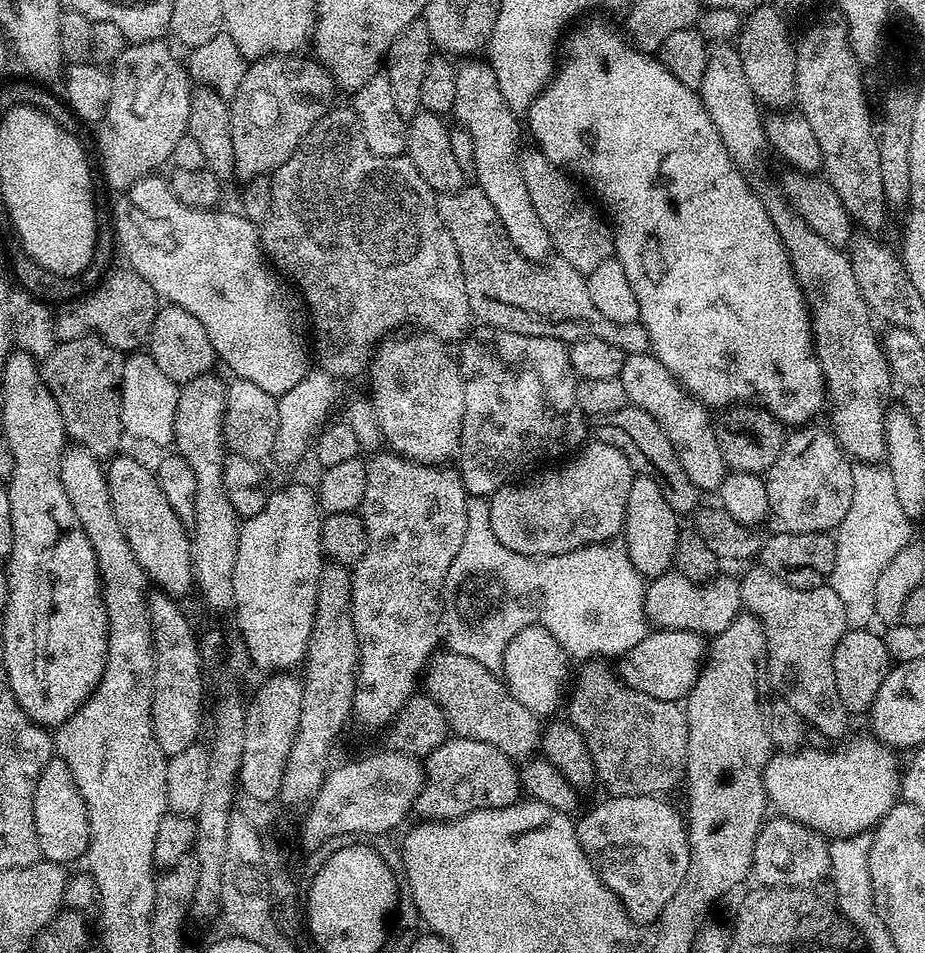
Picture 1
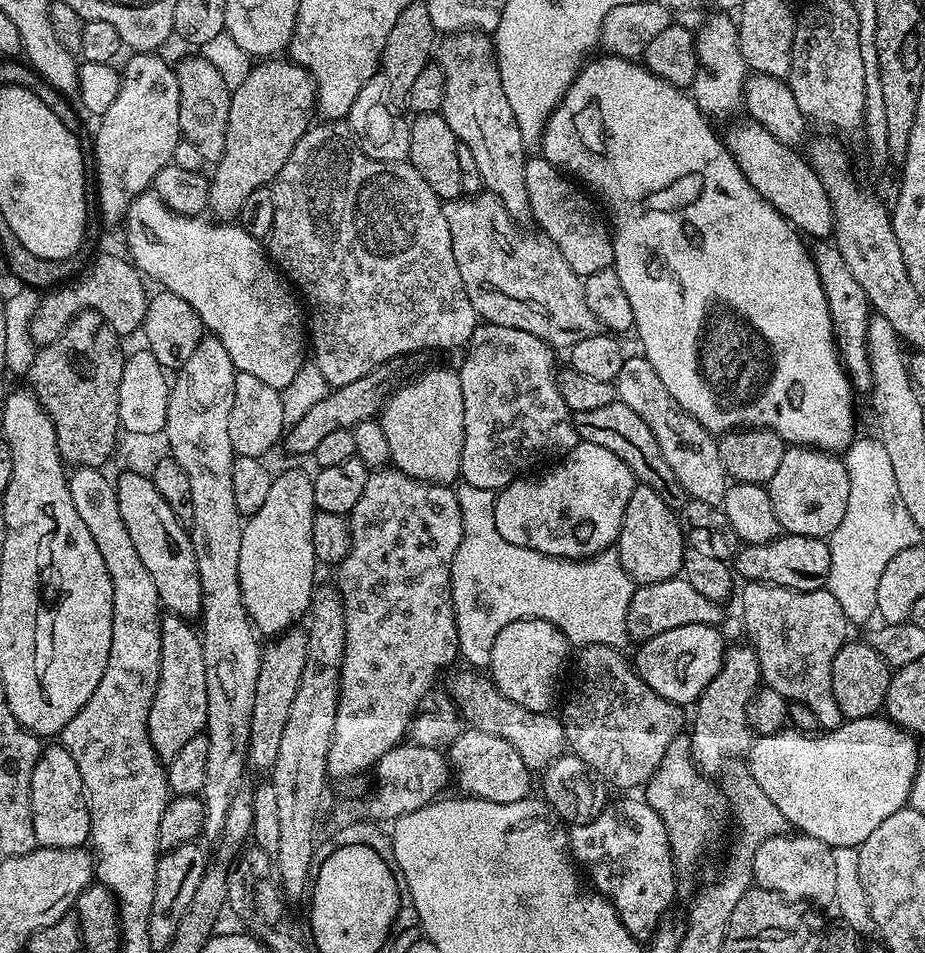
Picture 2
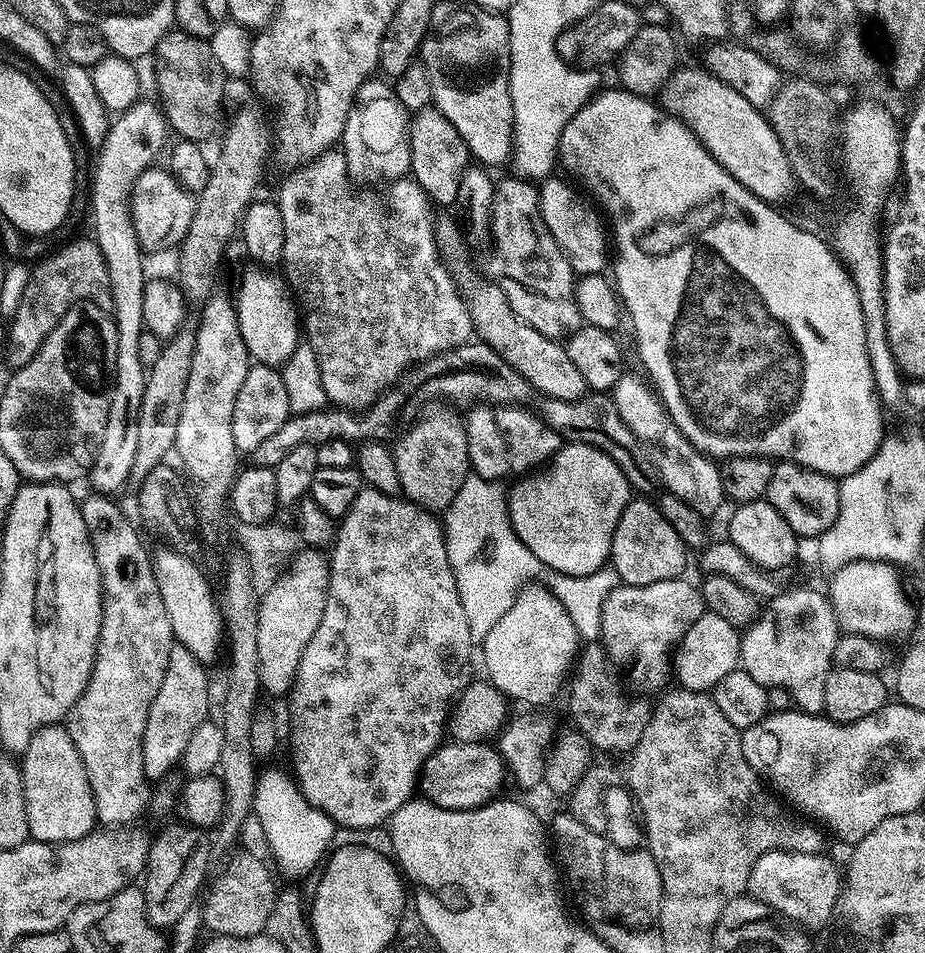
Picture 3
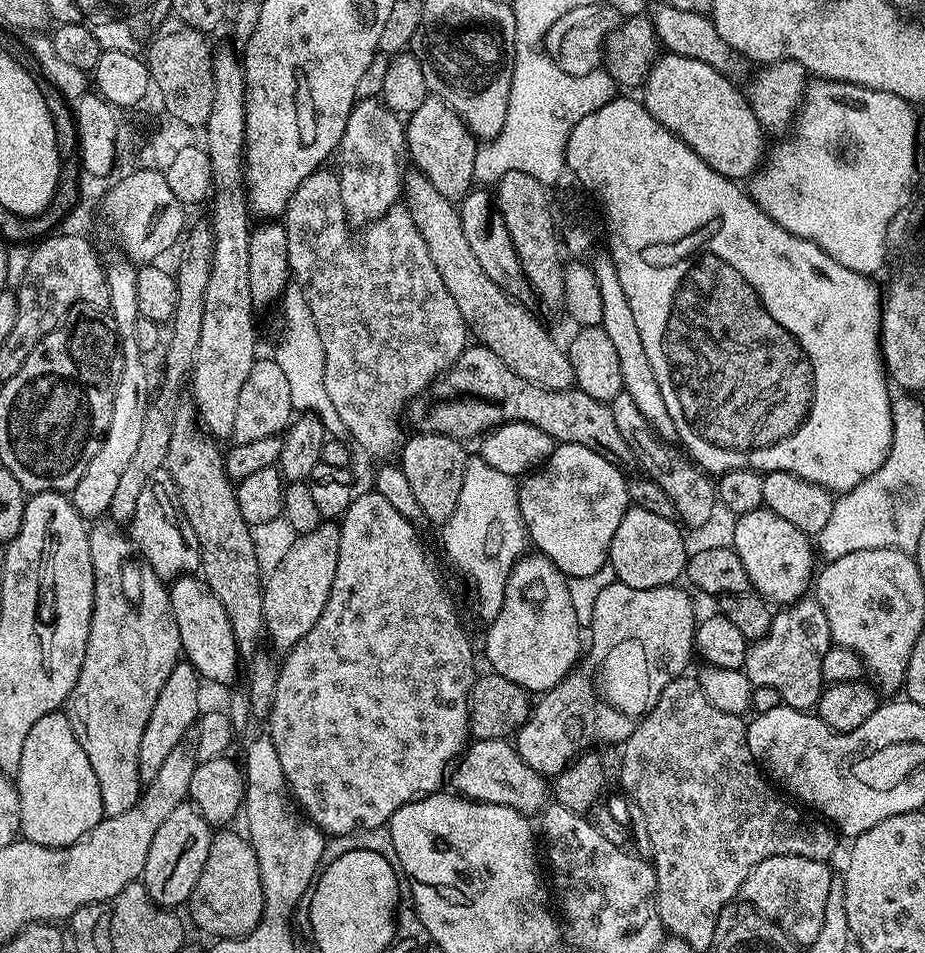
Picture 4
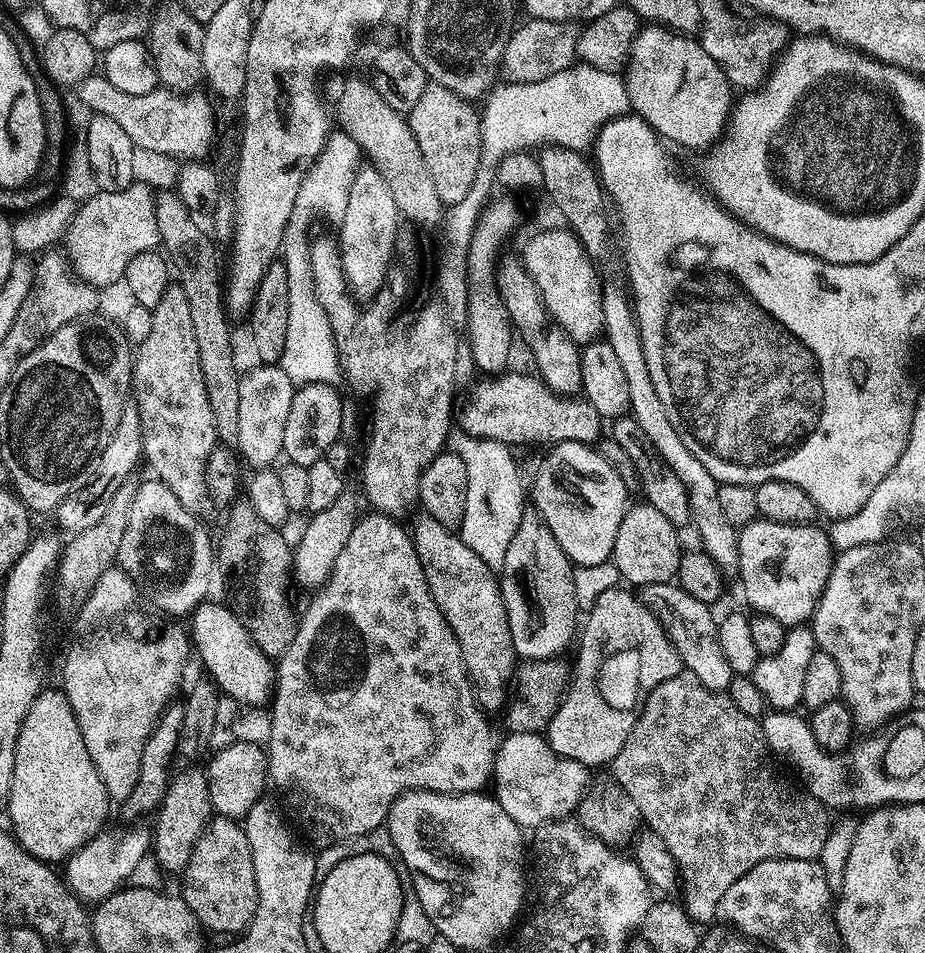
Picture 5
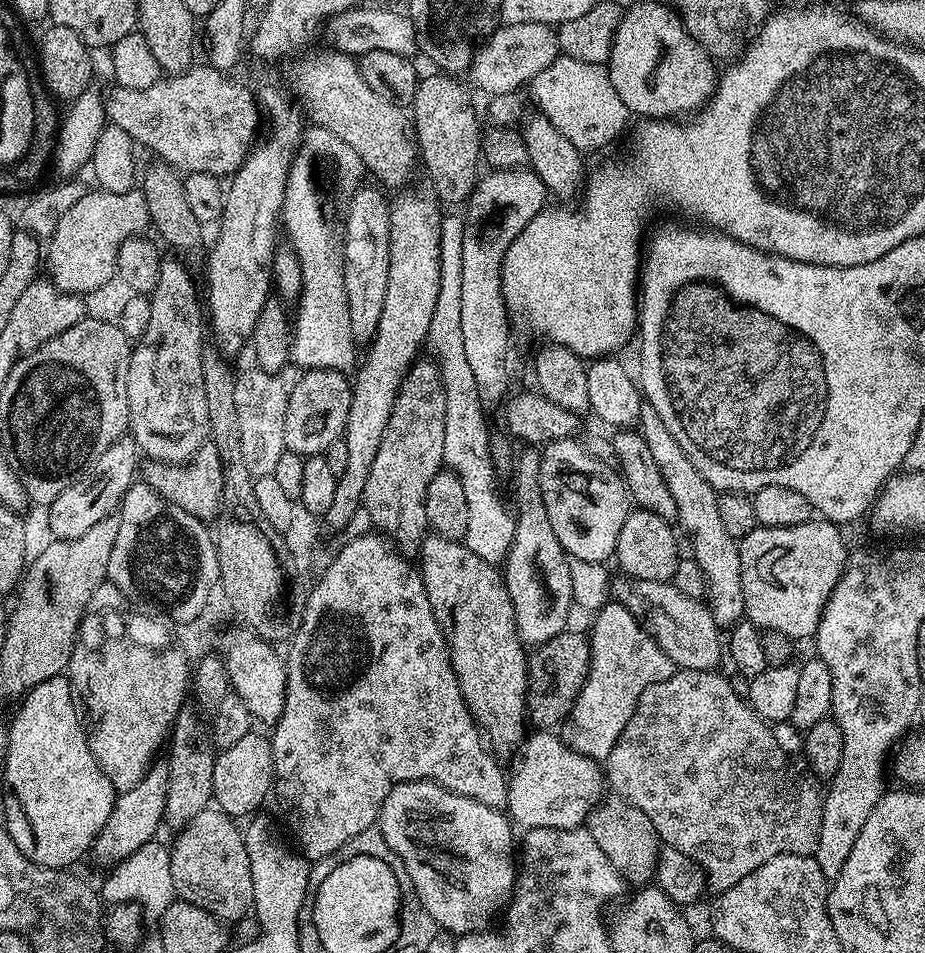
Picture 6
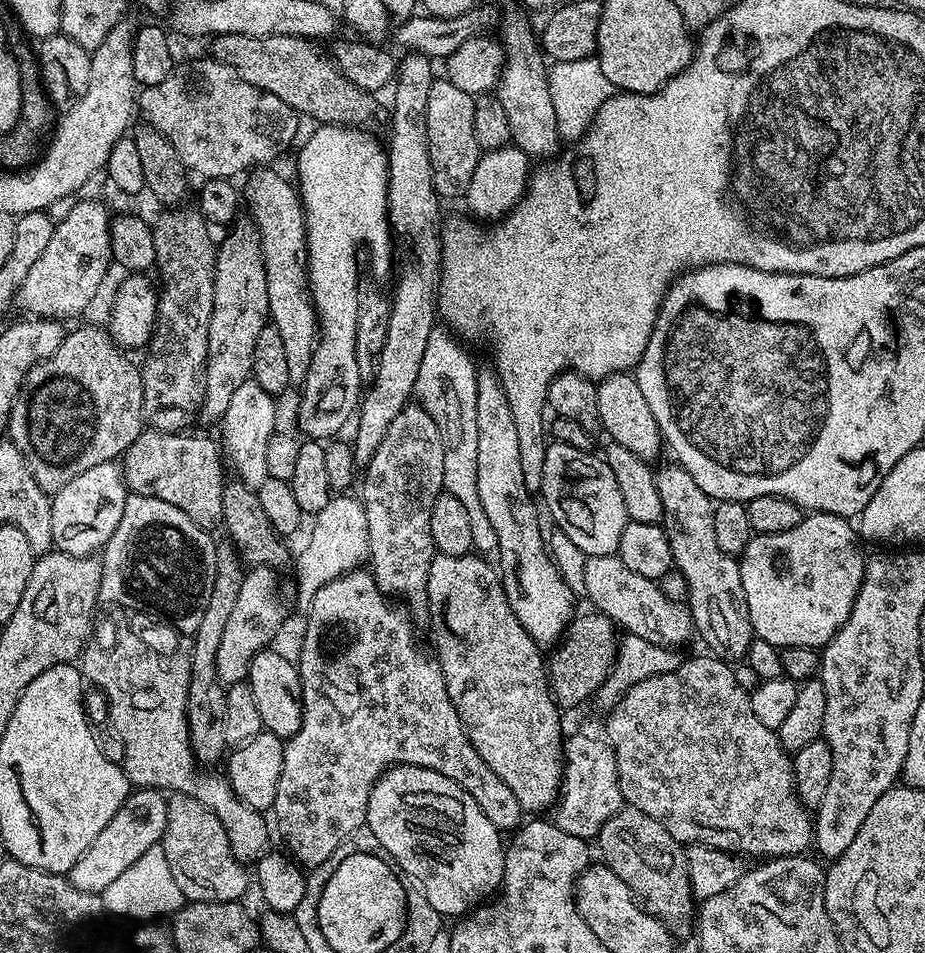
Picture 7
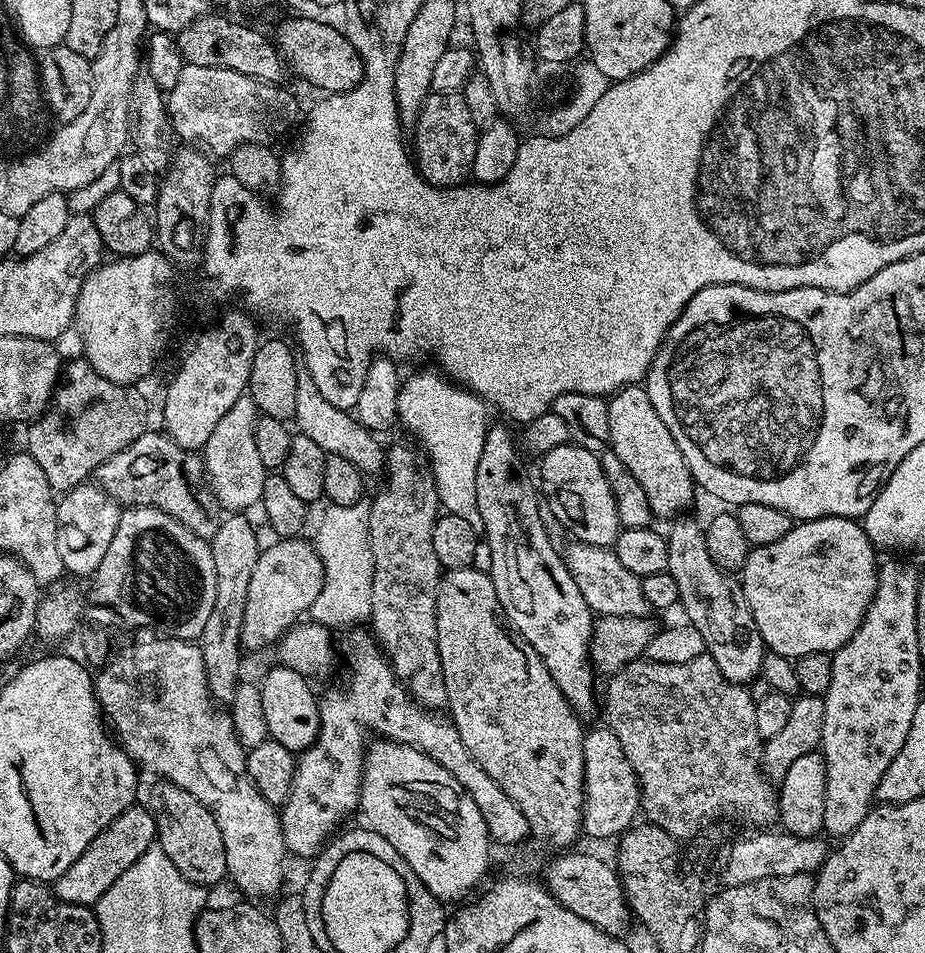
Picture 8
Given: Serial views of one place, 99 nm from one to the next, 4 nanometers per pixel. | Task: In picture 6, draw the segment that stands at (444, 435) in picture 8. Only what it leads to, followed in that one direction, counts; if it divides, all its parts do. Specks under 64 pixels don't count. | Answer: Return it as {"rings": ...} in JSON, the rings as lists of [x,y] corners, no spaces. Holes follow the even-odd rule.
{"rings":[[[463,215],[444,216],[440,247],[442,278],[438,278],[438,302],[434,306],[434,318],[430,321],[427,347],[436,348],[434,360],[440,366],[440,377],[446,394],[444,462],[462,478],[462,486],[466,490],[466,507],[470,509],[470,523],[466,525],[462,543],[486,563],[500,566],[508,558],[516,517],[513,509],[504,505],[504,500],[496,489],[496,468],[492,465],[492,452],[488,449],[488,430],[484,426],[486,409],[478,398],[474,373],[466,359],[466,349],[462,347],[463,233]]]}

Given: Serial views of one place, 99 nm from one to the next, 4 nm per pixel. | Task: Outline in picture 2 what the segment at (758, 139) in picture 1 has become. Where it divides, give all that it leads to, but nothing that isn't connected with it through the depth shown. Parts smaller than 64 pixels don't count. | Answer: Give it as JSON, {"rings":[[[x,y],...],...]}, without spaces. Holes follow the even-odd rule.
{"rings":[[[720,10],[715,13],[717,16],[714,16],[714,14],[709,15],[707,17],[707,20],[705,24],[698,30],[694,32],[694,35],[696,37],[696,62],[699,68],[699,71],[696,73],[696,77],[694,78],[694,82],[692,83],[692,87],[690,89],[690,95],[693,100],[695,100],[696,104],[700,108],[701,112],[704,113],[705,116],[711,118],[713,121],[716,120],[724,120],[727,121],[729,118],[727,116],[732,116],[737,111],[738,113],[743,109],[744,107],[744,81],[746,79],[746,65],[744,63],[744,59],[742,58],[742,50],[738,46],[738,30],[736,29],[736,20],[733,19],[727,11]],[[816,242],[810,248],[812,261],[818,270],[818,278],[822,282],[822,290],[826,294],[826,302],[832,319],[832,335],[836,338],[836,350],[840,353],[840,363],[844,365],[853,389],[857,393],[867,393],[872,387],[872,371],[868,357],[866,330],[870,305],[866,298],[866,290],[854,282],[854,274],[850,274],[850,266],[842,262],[842,254],[832,242]]]}

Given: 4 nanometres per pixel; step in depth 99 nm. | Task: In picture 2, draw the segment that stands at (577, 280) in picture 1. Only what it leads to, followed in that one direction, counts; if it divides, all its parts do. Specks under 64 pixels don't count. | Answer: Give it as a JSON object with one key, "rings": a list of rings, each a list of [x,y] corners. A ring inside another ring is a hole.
{"rings":[[[481,190],[467,198],[443,201],[443,206],[446,226],[450,226],[452,235],[454,262],[458,262],[458,274],[462,274],[462,282],[476,311],[482,312],[486,306],[480,300],[479,290],[488,294],[493,288],[506,299],[514,300],[517,310],[520,311],[520,317],[514,320],[514,327],[542,338],[553,349],[571,350],[578,342],[601,335],[602,326],[598,318],[594,318],[594,310],[586,306],[582,277],[570,270],[570,262],[562,258],[562,254],[547,238],[540,234],[531,236],[528,230],[512,220],[506,212],[506,206],[502,206],[502,202],[493,192]]]}

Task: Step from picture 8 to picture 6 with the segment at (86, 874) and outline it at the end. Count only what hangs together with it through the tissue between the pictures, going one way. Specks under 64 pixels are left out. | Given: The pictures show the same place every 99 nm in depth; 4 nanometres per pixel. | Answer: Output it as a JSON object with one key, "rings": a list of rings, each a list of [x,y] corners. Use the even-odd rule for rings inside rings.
{"rings":[[[164,762],[153,763],[145,772],[142,782],[134,786],[134,790],[119,793],[114,802],[114,810],[110,810],[110,818],[106,818],[106,826],[98,834],[94,845],[94,856],[100,860],[109,860],[115,866],[120,861],[130,858],[134,850],[146,846],[146,842],[157,839],[156,832],[165,823],[164,811],[168,797],[168,766]]]}

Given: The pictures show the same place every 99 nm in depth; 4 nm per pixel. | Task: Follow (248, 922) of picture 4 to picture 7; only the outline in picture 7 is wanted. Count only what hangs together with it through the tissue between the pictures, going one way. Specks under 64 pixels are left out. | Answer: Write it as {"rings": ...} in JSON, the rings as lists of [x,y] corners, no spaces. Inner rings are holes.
{"rings":[[[172,794],[168,796],[168,809],[166,810],[166,830],[164,831],[164,853],[166,862],[170,866],[170,874],[174,874],[174,882],[182,890],[185,901],[191,902],[226,902],[231,904],[241,899],[240,895],[250,884],[250,872],[243,863],[232,854],[230,838],[226,838],[226,830],[222,822],[209,808],[204,808],[202,802],[198,802],[192,796]]]}

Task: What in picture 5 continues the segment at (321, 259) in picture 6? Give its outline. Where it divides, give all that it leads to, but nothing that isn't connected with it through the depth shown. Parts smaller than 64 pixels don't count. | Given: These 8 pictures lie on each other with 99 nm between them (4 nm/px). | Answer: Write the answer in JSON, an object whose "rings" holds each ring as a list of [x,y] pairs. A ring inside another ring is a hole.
{"rings":[[[332,130],[328,133],[328,141],[325,142],[318,158],[310,166],[306,178],[302,178],[302,186],[298,186],[298,198],[294,198],[294,214],[290,214],[290,222],[286,226],[284,235],[284,247],[282,249],[282,262],[286,266],[286,283],[290,286],[290,310],[286,314],[286,346],[282,350],[282,358],[279,366],[286,370],[286,378],[294,386],[302,384],[330,384],[339,385],[342,380],[340,370],[340,355],[336,349],[336,339],[330,330],[330,322],[326,318],[326,312],[318,302],[314,294],[314,274],[310,270],[310,235],[308,226],[314,216],[321,216],[324,220],[332,221],[332,224],[339,223],[342,214],[346,214],[346,201],[350,199],[350,185],[354,183],[356,169],[361,167],[362,153],[358,142],[350,138],[342,130]]]}

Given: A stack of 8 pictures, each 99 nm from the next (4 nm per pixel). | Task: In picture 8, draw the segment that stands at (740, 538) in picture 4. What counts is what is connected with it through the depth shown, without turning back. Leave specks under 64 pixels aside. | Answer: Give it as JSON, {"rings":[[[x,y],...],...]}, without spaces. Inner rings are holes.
{"rings":[[[823,516],[817,520],[806,520],[797,523],[779,542],[770,542],[770,546],[761,548],[752,548],[748,553],[748,561],[745,562],[742,569],[742,583],[746,602],[750,606],[750,614],[754,614],[754,622],[762,634],[765,645],[771,651],[782,654],[789,658],[814,654],[815,652],[827,652],[829,654],[836,652],[849,638],[858,630],[858,626],[864,620],[870,602],[876,593],[876,569],[878,567],[877,549],[870,542],[870,538],[864,532],[863,523],[847,516]]]}

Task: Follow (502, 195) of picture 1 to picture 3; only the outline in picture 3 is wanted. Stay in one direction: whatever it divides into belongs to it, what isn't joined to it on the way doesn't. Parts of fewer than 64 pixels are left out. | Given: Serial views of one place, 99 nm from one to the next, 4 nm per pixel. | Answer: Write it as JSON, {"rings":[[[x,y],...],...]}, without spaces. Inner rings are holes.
{"rings":[[[439,2],[430,16],[428,33],[421,42],[419,63],[426,66],[430,78],[432,104],[462,134],[473,161],[496,170],[499,164],[508,164],[512,158],[512,131],[514,106],[510,98],[510,30],[508,17],[494,12],[482,12],[471,6]]]}

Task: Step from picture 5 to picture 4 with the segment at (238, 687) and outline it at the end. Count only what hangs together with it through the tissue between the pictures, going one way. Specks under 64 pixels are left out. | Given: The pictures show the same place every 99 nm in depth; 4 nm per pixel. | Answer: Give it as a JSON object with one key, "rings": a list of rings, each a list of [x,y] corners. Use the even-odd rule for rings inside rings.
{"rings":[[[196,574],[175,577],[168,588],[168,597],[174,610],[174,618],[178,622],[180,646],[187,663],[195,666],[205,681],[213,680],[216,684],[230,683],[240,668],[242,657],[222,602],[218,602],[210,586]]]}

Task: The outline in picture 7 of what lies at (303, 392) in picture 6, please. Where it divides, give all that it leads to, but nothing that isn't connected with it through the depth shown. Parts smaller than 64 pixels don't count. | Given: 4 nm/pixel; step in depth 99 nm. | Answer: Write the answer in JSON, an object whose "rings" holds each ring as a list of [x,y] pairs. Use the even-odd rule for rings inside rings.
{"rings":[[[321,124],[315,129],[317,132],[305,142],[299,145],[300,153],[296,156],[296,176],[300,179],[298,182],[298,193],[300,203],[304,206],[304,235],[308,241],[308,291],[312,297],[312,307],[316,309],[316,319],[318,321],[318,339],[316,348],[312,352],[312,361],[310,362],[310,370],[306,374],[302,391],[304,397],[300,400],[300,428],[305,433],[305,437],[321,442],[327,441],[329,438],[335,437],[344,428],[344,423],[348,420],[348,415],[357,411],[360,397],[362,395],[362,377],[358,370],[358,358],[354,354],[354,334],[356,333],[356,323],[358,322],[358,298],[362,281],[356,273],[356,251],[365,244],[372,251],[372,268],[378,275],[384,276],[392,268],[392,260],[388,257],[388,251],[392,248],[393,233],[390,231],[388,223],[388,154],[383,143],[380,144],[371,136],[370,133],[364,132],[360,126],[345,126],[343,124]]]}

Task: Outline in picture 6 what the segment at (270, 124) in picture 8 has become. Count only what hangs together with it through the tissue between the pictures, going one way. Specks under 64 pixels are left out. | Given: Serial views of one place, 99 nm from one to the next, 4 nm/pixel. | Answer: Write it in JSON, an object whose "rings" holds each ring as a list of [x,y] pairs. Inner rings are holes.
{"rings":[[[203,67],[165,75],[146,90],[112,86],[103,97],[104,112],[110,123],[126,130],[139,147],[149,148],[156,158],[181,173],[205,172],[228,178],[258,143],[262,109],[255,91],[231,80],[231,75],[219,68]]]}

